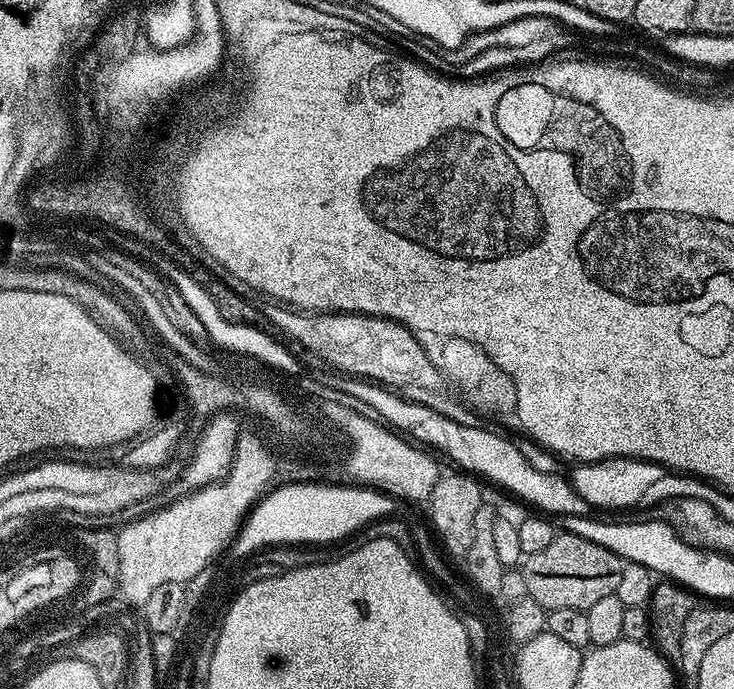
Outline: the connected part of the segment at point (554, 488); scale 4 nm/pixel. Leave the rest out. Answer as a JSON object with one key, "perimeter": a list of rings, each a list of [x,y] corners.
{"perimeter":[[[348,376],[345,381],[341,383],[340,388],[354,399],[364,402],[369,413],[379,417],[387,427],[411,438],[417,445],[427,446],[429,449],[437,448],[442,455],[449,456],[456,464],[461,464],[460,468],[465,473],[475,474],[477,477],[485,476],[490,483],[501,484],[506,491],[521,496],[526,503],[536,507],[533,509],[541,513],[551,514],[556,518],[589,515],[590,506],[574,491],[565,477],[563,480],[562,477],[555,476],[555,471],[552,470],[534,470],[534,466],[530,466],[530,462],[526,462],[526,458],[520,453],[519,447],[515,443],[511,444],[506,437],[499,436],[496,432],[487,432],[484,428],[476,428],[477,426],[472,424],[459,424],[457,420],[451,420],[446,414],[430,406],[420,404],[419,401],[410,401],[389,388],[359,376]]]}

